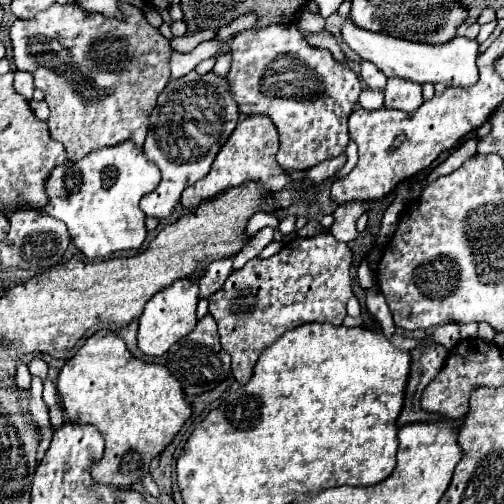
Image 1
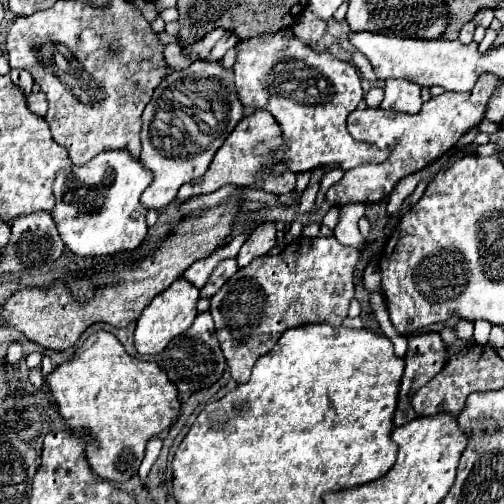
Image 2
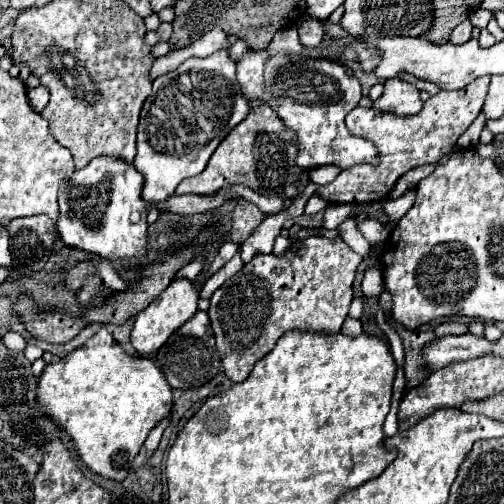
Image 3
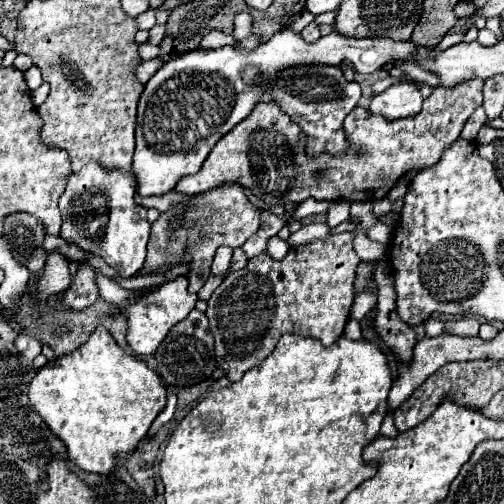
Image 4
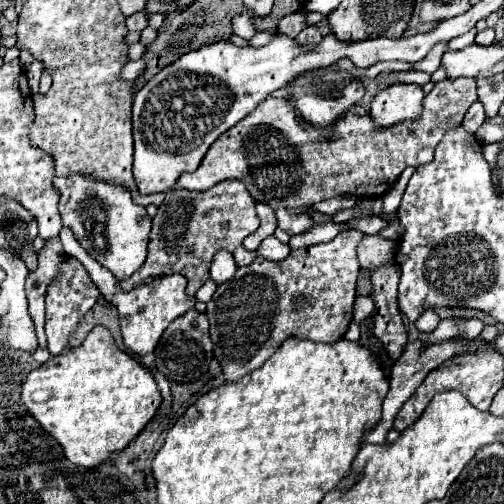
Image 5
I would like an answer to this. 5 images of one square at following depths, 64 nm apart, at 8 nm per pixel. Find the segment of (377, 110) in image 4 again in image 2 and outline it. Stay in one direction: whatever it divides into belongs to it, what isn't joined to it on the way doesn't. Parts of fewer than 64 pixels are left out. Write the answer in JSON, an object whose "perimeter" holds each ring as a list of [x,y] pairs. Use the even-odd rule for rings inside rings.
{"perimeter":[[[398,78],[386,80],[382,108],[416,114],[416,112],[420,112],[420,106],[422,106],[422,98],[420,98],[418,84],[408,82],[408,80],[398,80]]]}

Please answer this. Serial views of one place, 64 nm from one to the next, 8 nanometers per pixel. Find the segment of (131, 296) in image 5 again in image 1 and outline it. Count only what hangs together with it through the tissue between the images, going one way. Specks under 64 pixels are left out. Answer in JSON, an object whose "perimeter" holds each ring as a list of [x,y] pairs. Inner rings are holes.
{"perimeter":[[[190,278],[176,280],[168,288],[160,290],[152,302],[146,304],[142,316],[140,316],[140,328],[138,328],[138,348],[148,356],[162,356],[168,352],[168,348],[188,336],[196,326],[196,304],[198,304],[198,284]]]}

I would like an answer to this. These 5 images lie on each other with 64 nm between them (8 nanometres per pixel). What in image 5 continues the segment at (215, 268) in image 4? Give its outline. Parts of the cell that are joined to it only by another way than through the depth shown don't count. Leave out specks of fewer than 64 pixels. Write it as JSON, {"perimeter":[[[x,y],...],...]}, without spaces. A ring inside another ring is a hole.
{"perimeter":[[[220,250],[216,256],[214,256],[214,262],[212,262],[212,268],[210,268],[210,278],[218,284],[222,280],[230,280],[236,272],[236,264],[234,264],[234,258],[232,254],[228,254],[226,250]]]}

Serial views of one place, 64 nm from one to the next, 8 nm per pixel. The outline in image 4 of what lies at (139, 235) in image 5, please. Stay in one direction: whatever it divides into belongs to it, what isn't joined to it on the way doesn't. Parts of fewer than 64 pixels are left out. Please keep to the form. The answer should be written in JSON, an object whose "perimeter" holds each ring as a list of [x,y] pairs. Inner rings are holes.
{"perimeter":[[[98,162],[86,164],[80,172],[68,178],[66,190],[60,196],[62,230],[60,236],[66,242],[80,246],[86,252],[104,258],[122,278],[134,276],[144,260],[150,238],[150,224],[146,220],[146,208],[136,204],[136,176],[120,168],[104,168]],[[102,194],[108,206],[102,210]]]}

